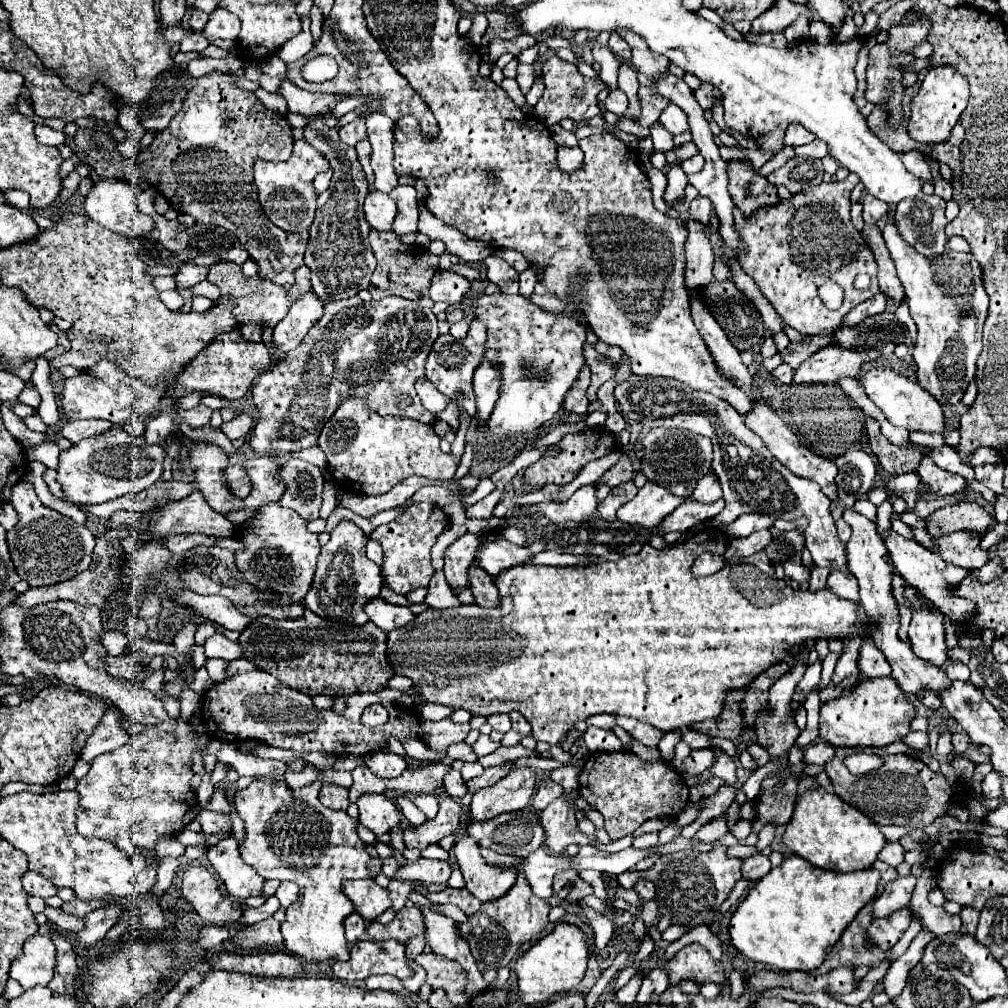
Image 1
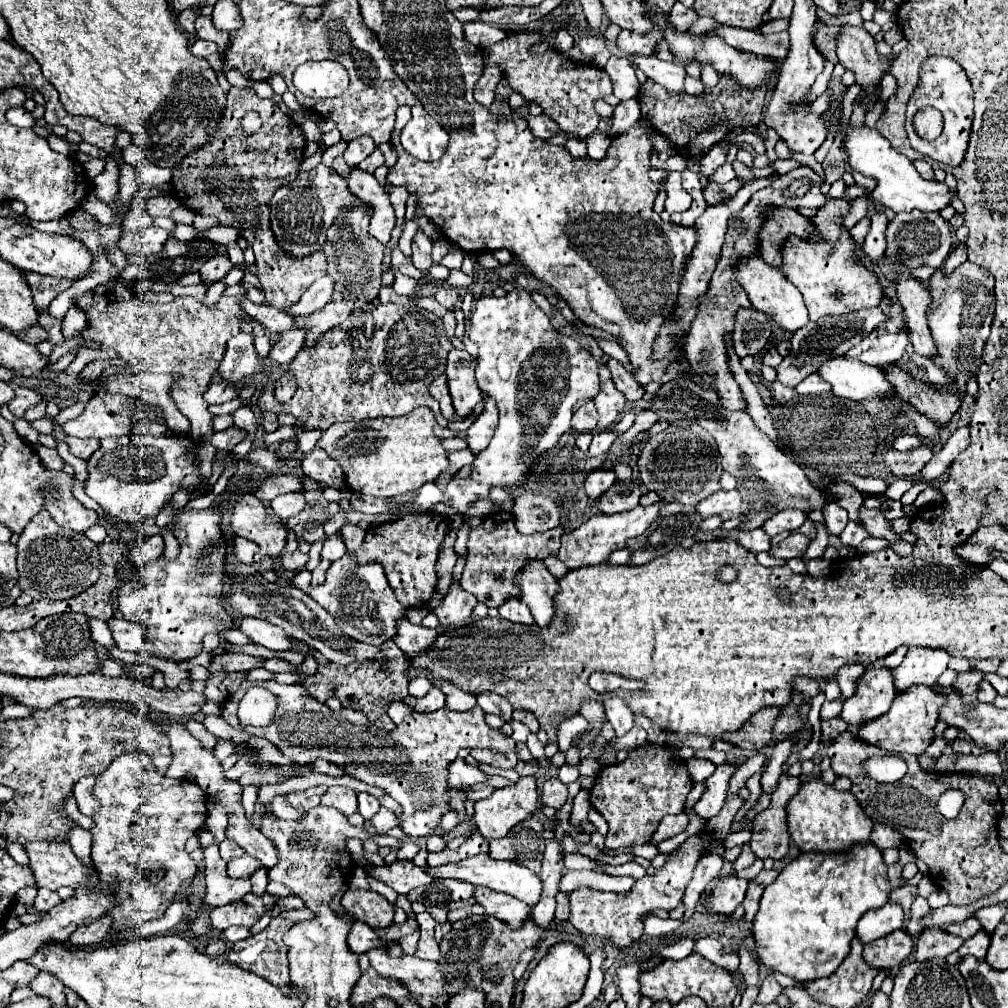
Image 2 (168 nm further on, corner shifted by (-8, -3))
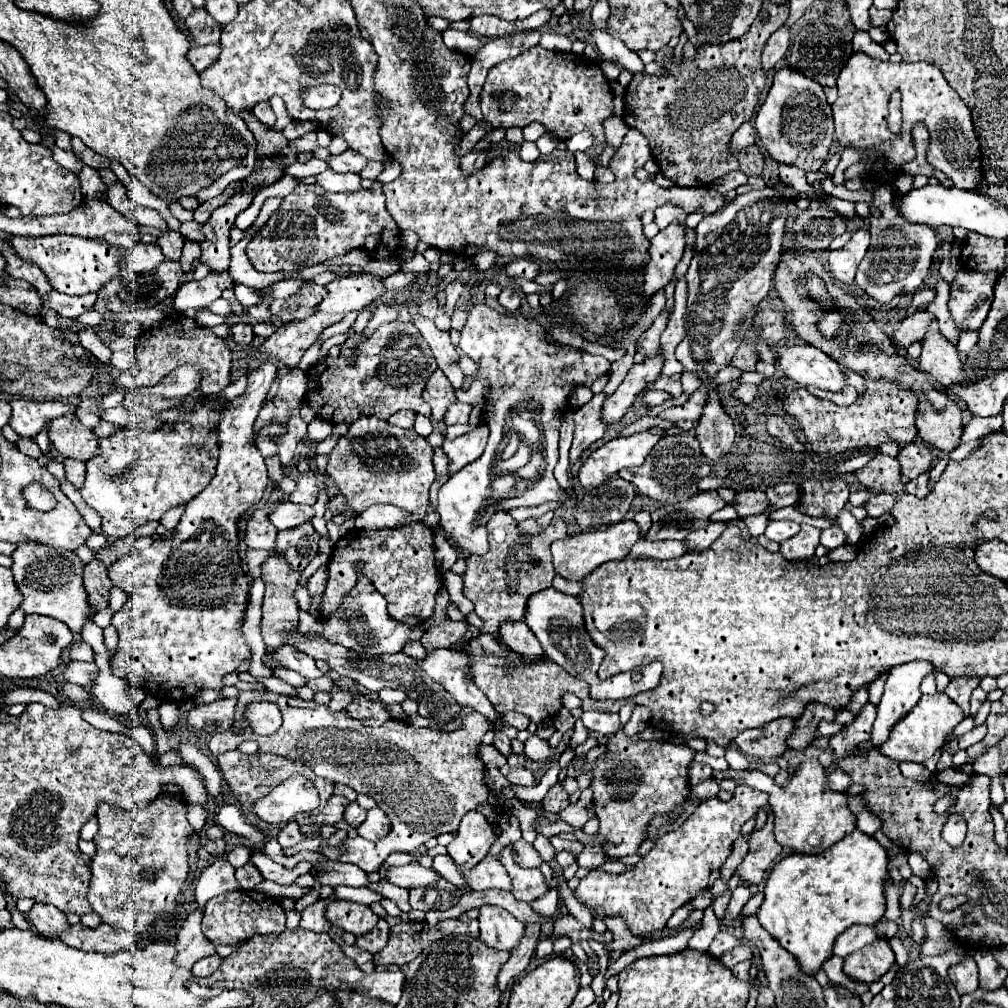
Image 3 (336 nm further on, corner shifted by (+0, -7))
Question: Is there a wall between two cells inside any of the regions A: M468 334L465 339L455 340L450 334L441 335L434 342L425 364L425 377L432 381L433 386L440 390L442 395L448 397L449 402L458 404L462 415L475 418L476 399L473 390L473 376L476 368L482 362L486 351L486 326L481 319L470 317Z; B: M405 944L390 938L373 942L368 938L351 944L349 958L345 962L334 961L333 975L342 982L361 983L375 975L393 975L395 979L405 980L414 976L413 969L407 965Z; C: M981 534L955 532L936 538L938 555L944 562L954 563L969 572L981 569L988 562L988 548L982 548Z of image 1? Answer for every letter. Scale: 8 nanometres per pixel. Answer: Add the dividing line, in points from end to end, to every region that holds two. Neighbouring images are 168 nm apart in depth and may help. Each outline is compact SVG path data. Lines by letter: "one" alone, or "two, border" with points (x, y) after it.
A: one
B: one
C: one

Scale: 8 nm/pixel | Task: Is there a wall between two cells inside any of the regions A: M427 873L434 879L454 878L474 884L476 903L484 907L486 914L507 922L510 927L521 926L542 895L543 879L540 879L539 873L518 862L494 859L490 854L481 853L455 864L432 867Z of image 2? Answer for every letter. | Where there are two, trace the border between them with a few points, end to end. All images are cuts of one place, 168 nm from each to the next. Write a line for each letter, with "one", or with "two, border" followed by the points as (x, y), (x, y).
A: two, border (475, 886), (484, 885), (497, 891), (514, 895), (531, 907)

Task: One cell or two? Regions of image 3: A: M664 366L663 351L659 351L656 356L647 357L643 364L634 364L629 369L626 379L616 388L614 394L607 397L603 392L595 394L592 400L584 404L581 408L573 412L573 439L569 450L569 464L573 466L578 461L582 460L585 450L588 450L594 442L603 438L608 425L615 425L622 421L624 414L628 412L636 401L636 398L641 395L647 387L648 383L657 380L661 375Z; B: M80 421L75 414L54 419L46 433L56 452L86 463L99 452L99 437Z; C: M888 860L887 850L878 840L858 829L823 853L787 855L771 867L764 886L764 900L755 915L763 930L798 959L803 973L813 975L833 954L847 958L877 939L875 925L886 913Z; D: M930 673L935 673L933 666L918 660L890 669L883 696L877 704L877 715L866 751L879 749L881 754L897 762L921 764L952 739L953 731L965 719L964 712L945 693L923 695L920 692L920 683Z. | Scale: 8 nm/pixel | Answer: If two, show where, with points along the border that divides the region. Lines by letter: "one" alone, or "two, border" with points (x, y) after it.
A: two, border (607, 397), (600, 407), (600, 419), (607, 425)
B: one
C: two, border (874, 925), (850, 925), (833, 942), (831, 948), (833, 953)
D: two, border (922, 694), (910, 711), (891, 728), (887, 739), (879, 748)

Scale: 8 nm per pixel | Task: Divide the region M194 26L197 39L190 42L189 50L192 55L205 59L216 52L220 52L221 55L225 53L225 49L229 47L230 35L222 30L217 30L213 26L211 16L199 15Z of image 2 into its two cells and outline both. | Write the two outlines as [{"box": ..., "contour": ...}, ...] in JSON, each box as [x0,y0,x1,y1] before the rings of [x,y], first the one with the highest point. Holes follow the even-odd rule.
[{"box":[194,15,230,55],"contour":[[[199,15],[198,18],[196,18],[194,26],[197,38],[216,42],[216,45],[218,45],[217,52],[220,52],[221,55],[225,53],[225,49],[229,47],[230,35],[222,30],[217,30],[217,28],[213,26],[211,16]]]},{"box":[189,38,218,59],"contour":[[[197,38],[190,42],[189,50],[191,50],[191,54],[197,56],[197,58],[205,59],[217,52],[218,45],[216,45],[216,42],[210,40],[201,40],[201,38]]]}]

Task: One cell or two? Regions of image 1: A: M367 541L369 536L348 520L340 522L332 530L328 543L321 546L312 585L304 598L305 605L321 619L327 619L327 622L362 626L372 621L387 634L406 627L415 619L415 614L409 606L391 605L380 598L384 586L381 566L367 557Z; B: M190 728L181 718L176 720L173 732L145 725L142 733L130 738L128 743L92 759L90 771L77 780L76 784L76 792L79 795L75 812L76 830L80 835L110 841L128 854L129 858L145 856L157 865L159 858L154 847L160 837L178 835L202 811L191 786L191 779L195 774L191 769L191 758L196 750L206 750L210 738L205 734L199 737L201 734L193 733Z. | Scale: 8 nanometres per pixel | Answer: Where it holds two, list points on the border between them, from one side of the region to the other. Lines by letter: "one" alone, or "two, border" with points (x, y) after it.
A: two, border (379, 598), (372, 598), (363, 607), (370, 621)
B: one

